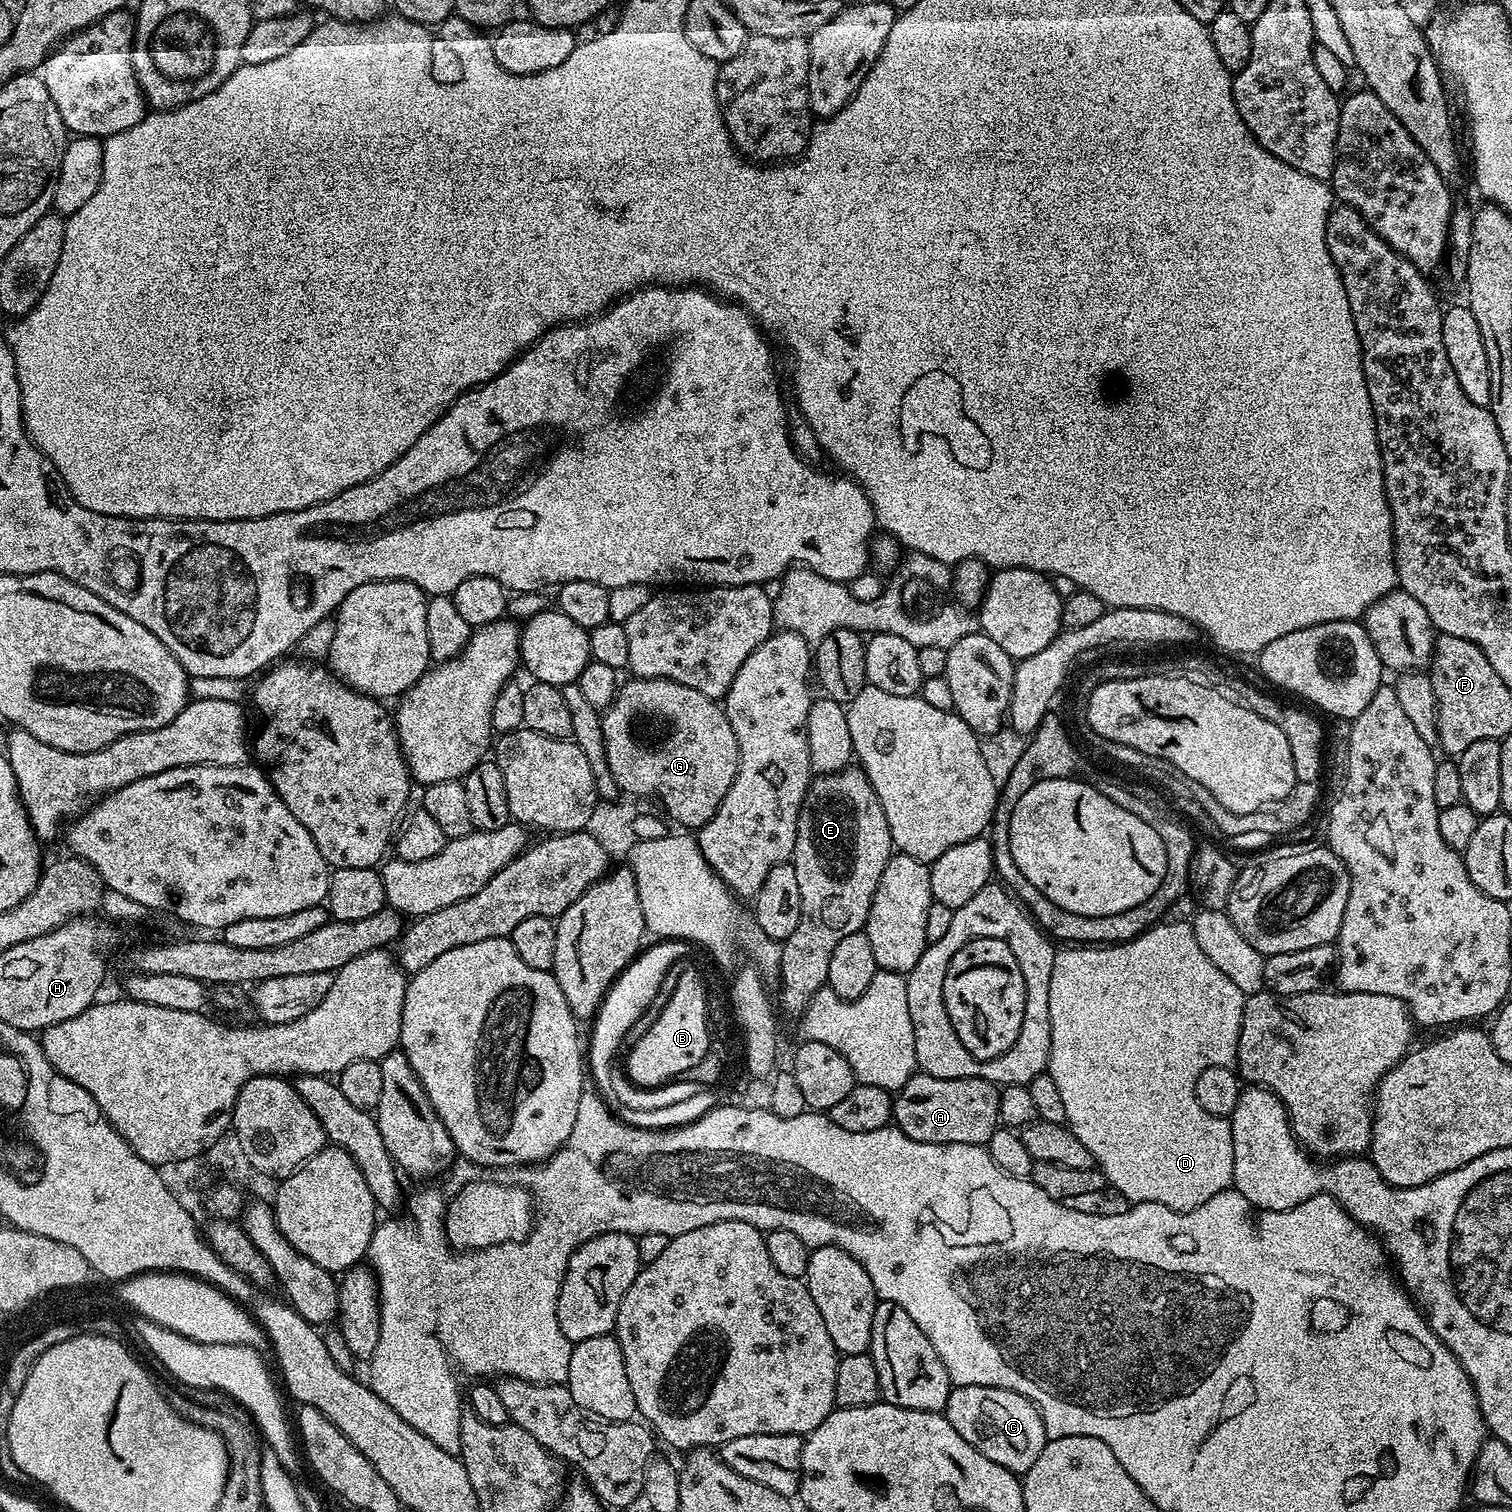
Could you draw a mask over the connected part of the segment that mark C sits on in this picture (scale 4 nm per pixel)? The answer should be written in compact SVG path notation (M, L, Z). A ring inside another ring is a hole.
M969 1384L953 1387L943 1415L947 1416L950 1426L954 1426L970 1446L986 1454L990 1462L998 1462L998 1466L1006 1466L1006 1470L1017 1474L1028 1472L1030 1466L1034 1466L1034 1458L1042 1454L1046 1443L1040 1409L1022 1394L1010 1390Z

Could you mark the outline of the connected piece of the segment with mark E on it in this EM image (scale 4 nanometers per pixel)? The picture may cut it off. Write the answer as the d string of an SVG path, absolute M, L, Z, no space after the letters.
M849 766L843 768L840 772L831 772L825 776L817 775L812 783L808 785L808 792L804 796L804 801L800 807L798 814L798 834L794 842L794 850L790 863L794 866L794 870L798 874L798 894L800 895L800 917L798 918L798 926L794 929L794 934L790 934L790 938L782 941L780 948L780 963L778 971L780 971L780 980L784 985L780 988L780 1000L784 1003L784 1008L788 1012L803 1013L804 1009L814 998L814 994L819 988L825 987L830 974L830 954L834 954L834 946L838 946L838 942L842 942L842 938L846 938L846 934L854 934L863 929L864 923L868 921L870 914L870 906L874 898L874 890L878 890L878 878L882 878L882 870L886 870L886 862L894 854L894 845L890 838L890 826L886 826L886 814L882 810L882 802L878 802L878 794L874 794L874 786L870 782L870 778L864 769L859 766Z

